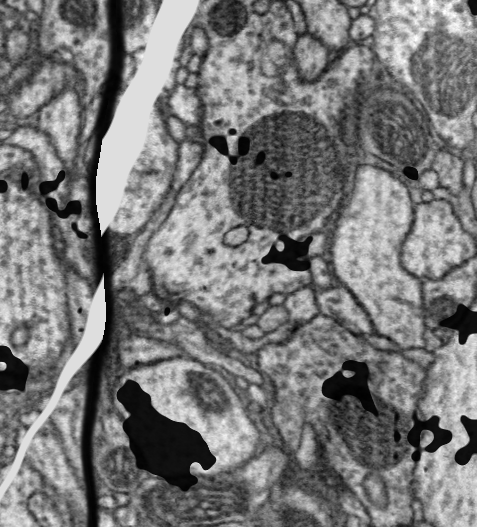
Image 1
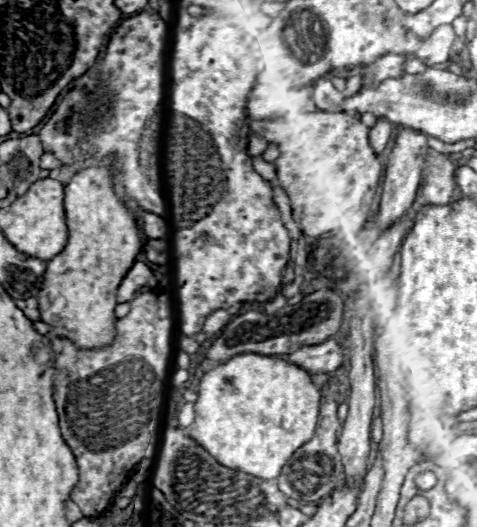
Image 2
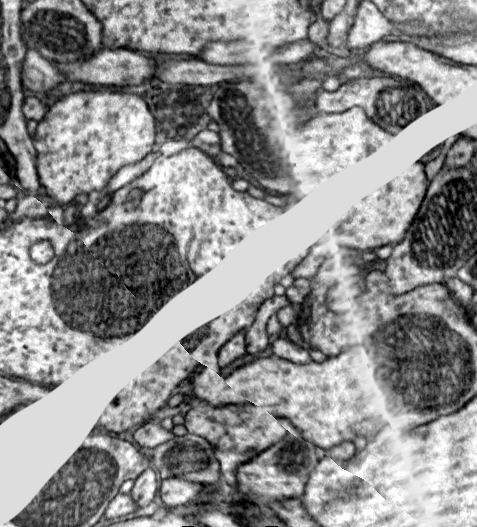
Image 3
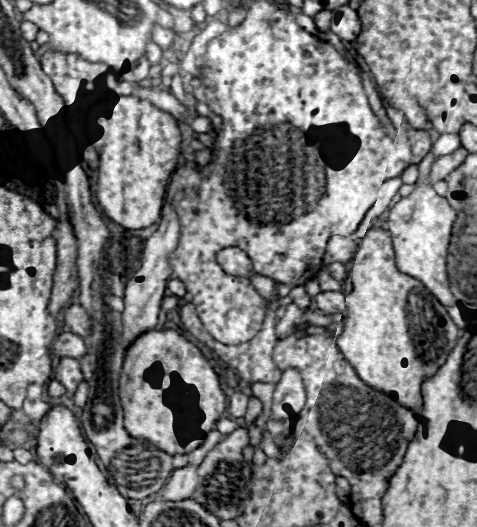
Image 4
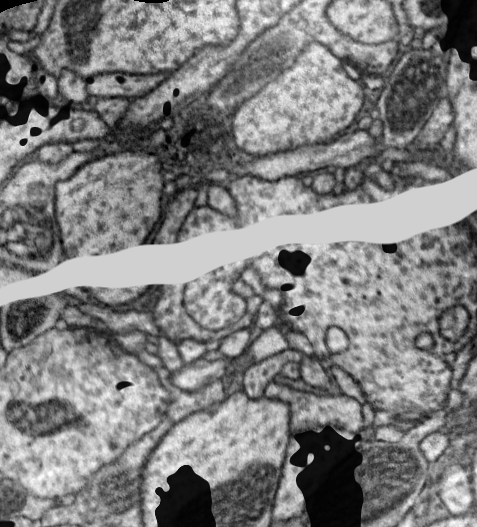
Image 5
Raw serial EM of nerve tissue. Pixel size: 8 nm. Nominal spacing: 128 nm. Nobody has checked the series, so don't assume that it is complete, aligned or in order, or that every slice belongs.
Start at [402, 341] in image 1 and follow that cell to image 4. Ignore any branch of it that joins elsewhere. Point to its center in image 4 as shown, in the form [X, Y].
[396, 334]

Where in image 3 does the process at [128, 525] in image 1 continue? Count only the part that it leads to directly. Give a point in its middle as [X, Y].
[463, 151]

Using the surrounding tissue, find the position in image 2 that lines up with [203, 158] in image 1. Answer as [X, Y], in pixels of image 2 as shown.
[246, 158]

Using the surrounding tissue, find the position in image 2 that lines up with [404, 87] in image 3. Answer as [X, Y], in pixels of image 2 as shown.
[328, 480]

